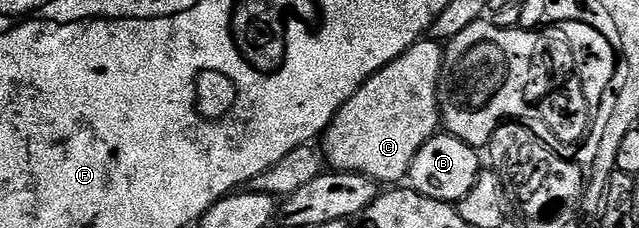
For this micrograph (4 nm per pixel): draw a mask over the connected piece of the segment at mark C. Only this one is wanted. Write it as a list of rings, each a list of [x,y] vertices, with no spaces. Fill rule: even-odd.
[[[419,40],[405,54],[377,70],[341,106],[321,137],[322,155],[334,171],[356,172],[383,186],[406,181],[417,150],[441,128],[439,75],[443,69],[443,49],[440,41]]]

